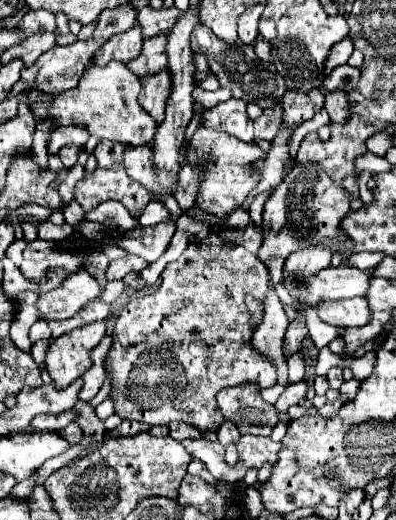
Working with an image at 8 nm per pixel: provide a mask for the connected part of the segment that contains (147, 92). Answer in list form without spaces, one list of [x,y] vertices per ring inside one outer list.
[[[162,71],[158,75],[146,75],[140,79],[144,85],[138,101],[140,105],[150,113],[150,117],[156,121],[156,125],[162,121],[162,111],[166,107],[166,95],[170,87],[170,73]]]

